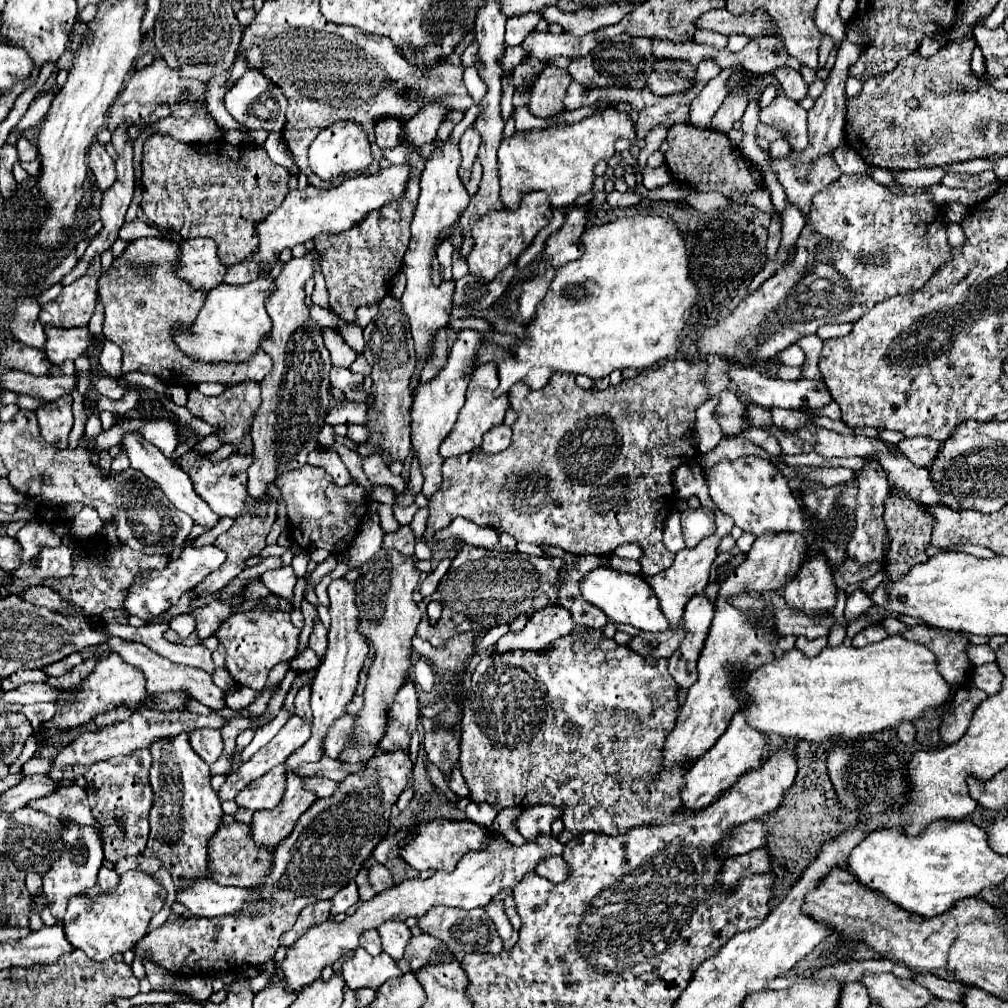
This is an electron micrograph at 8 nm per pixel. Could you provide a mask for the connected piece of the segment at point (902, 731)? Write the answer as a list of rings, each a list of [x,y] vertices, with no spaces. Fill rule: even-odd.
[[[910,722],[900,724],[900,728],[896,730],[896,734],[898,734],[898,738],[900,738],[902,742],[908,742],[908,744],[916,742],[916,728],[914,728]]]

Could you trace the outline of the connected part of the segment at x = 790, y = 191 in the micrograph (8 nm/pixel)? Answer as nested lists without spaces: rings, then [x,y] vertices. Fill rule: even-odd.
[[[844,38],[842,46],[838,48],[838,58],[834,68],[830,70],[830,76],[826,80],[826,90],[822,92],[820,98],[816,98],[814,108],[808,110],[808,132],[810,132],[810,146],[802,152],[790,152],[786,158],[770,158],[770,166],[778,178],[778,182],[784,186],[786,200],[790,204],[796,204],[804,214],[808,214],[812,196],[826,188],[830,182],[838,180],[842,174],[838,164],[830,158],[830,152],[844,142],[844,124],[846,124],[846,96],[844,96],[844,84],[846,84],[846,70],[854,60],[858,60],[862,46],[850,42]]]

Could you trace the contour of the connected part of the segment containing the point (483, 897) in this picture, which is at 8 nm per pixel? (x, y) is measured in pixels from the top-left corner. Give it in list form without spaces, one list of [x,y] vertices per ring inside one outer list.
[[[540,836],[534,842],[526,842],[524,846],[512,846],[502,838],[492,838],[490,848],[484,852],[468,852],[462,856],[454,872],[438,870],[432,878],[412,878],[396,884],[394,888],[376,894],[374,898],[362,902],[360,908],[352,916],[346,916],[342,922],[324,922],[310,928],[294,946],[288,948],[288,954],[282,962],[282,974],[288,990],[302,990],[320,978],[320,972],[326,964],[334,964],[334,960],[344,950],[358,948],[358,936],[368,928],[378,928],[388,920],[406,922],[410,916],[424,916],[432,906],[458,906],[464,910],[486,906],[494,894],[502,888],[516,886],[526,872],[534,870],[538,860],[546,860],[546,856],[562,856],[562,844],[554,836]]]

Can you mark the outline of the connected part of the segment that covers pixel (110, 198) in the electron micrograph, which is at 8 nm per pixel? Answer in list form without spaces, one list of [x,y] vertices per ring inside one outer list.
[[[122,124],[122,128],[116,128],[114,130],[114,134],[112,134],[112,144],[114,144],[114,148],[116,148],[116,152],[118,152],[118,160],[116,160],[116,172],[118,172],[118,176],[116,176],[116,182],[114,182],[114,186],[104,194],[104,200],[102,200],[102,206],[100,206],[100,218],[102,218],[102,222],[104,222],[104,228],[102,228],[102,232],[90,242],[90,246],[88,246],[88,250],[86,250],[86,254],[78,260],[78,266],[62,280],[62,284],[64,286],[68,286],[68,284],[72,284],[76,278],[80,278],[84,272],[86,272],[86,268],[88,268],[88,262],[94,258],[94,254],[100,254],[100,252],[104,252],[106,248],[110,248],[112,246],[112,242],[116,240],[116,236],[118,236],[118,230],[122,228],[122,224],[124,224],[124,214],[126,214],[126,210],[128,210],[128,206],[130,206],[130,202],[132,202],[132,194],[134,194],[134,168],[132,168],[132,140],[128,140],[128,128],[130,128],[130,124]]]

